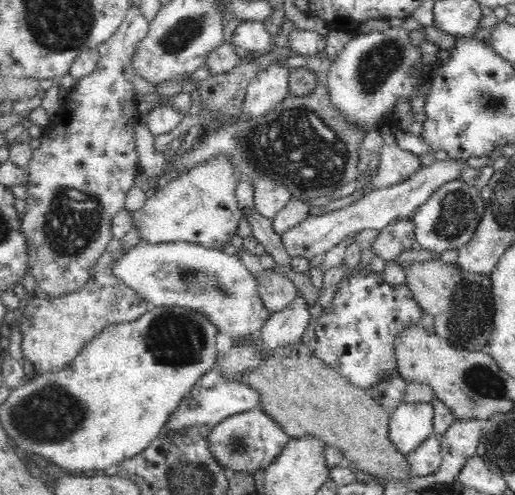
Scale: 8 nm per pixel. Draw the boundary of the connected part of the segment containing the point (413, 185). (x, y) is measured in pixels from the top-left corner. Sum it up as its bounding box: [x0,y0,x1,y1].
[280,158,467,259]

